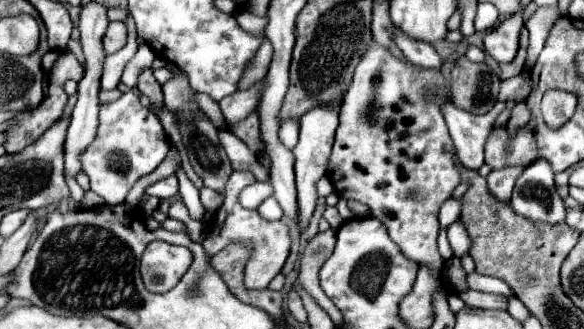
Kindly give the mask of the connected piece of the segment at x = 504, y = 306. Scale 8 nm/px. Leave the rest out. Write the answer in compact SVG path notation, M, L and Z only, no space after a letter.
M466 290L458 294L466 306L470 308L492 308L492 310L508 310L508 298L498 296L498 294L486 294L486 292L476 292L476 290Z

